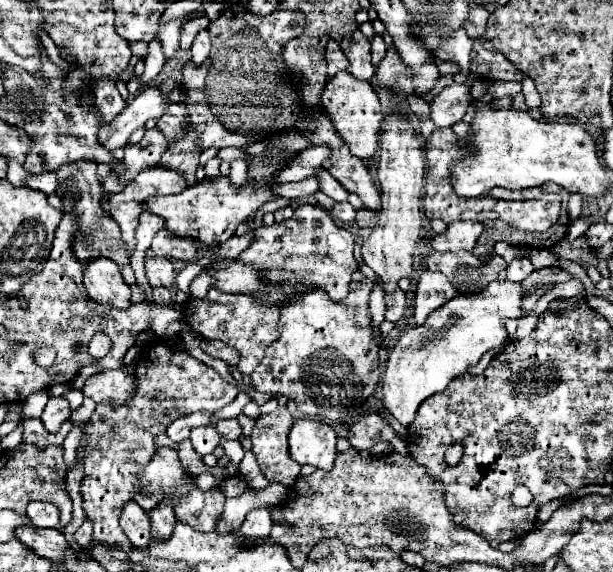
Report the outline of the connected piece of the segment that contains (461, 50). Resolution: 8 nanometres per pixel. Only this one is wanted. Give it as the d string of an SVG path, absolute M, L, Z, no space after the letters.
M461 28L461 32L453 32L453 36L449 40L445 40L439 50L435 50L435 56L441 58L441 60L455 62L459 66L459 72L461 74L471 76L473 74L469 70L469 54L471 54L471 48L473 48L473 40Z

